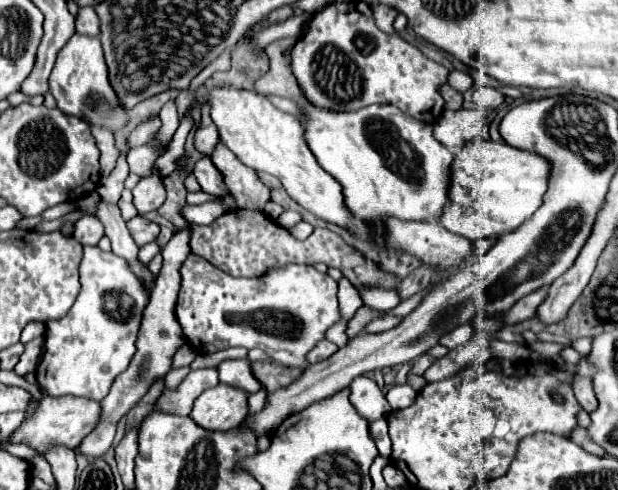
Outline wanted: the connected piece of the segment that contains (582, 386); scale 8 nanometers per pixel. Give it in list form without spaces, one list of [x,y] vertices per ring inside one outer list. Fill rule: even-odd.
[[[575,378],[573,392],[575,392],[575,398],[577,398],[577,402],[581,404],[581,408],[585,412],[593,412],[597,408],[597,398],[595,398],[593,382],[591,380],[587,380],[587,378]]]

